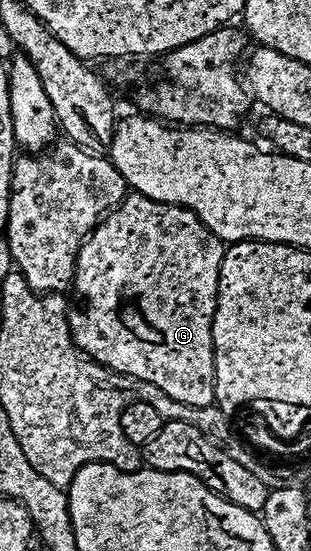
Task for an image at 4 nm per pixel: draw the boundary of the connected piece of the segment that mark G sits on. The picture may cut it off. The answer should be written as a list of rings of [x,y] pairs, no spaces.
[[[129,194],[112,210],[105,213],[100,224],[85,238],[80,250],[77,251],[77,266],[73,269],[73,305],[67,308],[69,335],[74,344],[90,361],[98,360],[125,376],[134,376],[142,380],[143,385],[158,388],[164,395],[175,402],[186,404],[191,408],[207,408],[214,403],[213,399],[213,315],[217,301],[217,283],[219,282],[219,266],[223,255],[222,241],[211,236],[205,224],[194,212],[181,208],[178,204],[161,204],[157,200],[149,200],[146,196]]]

